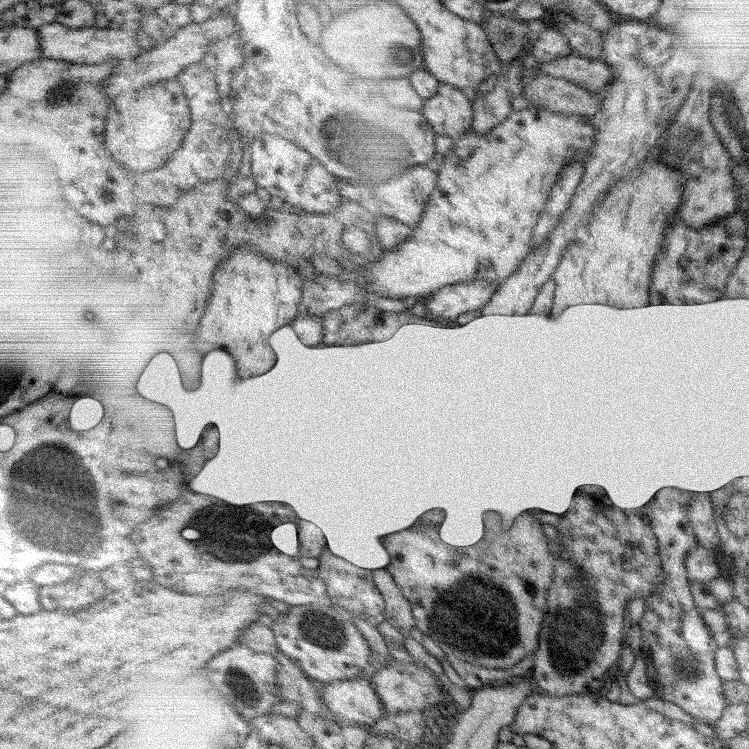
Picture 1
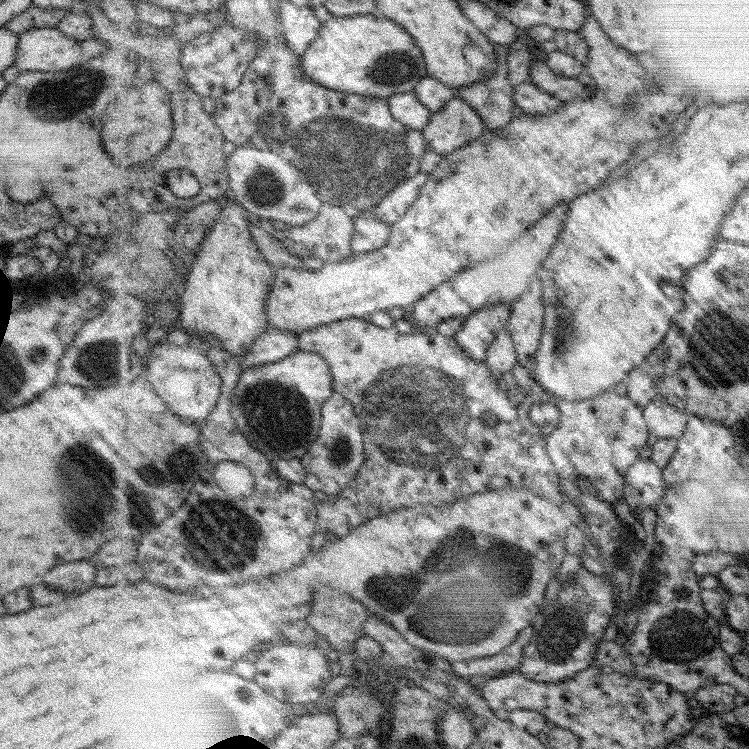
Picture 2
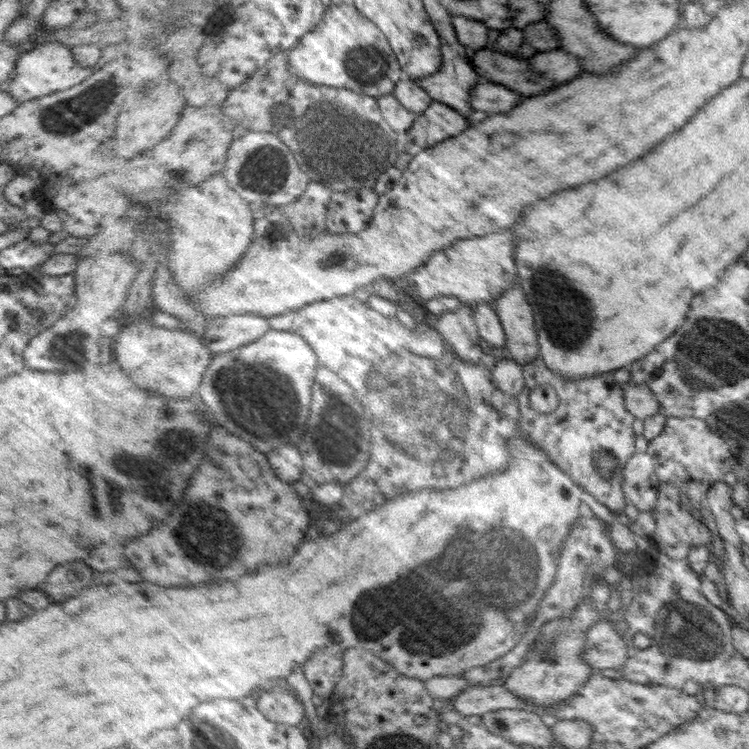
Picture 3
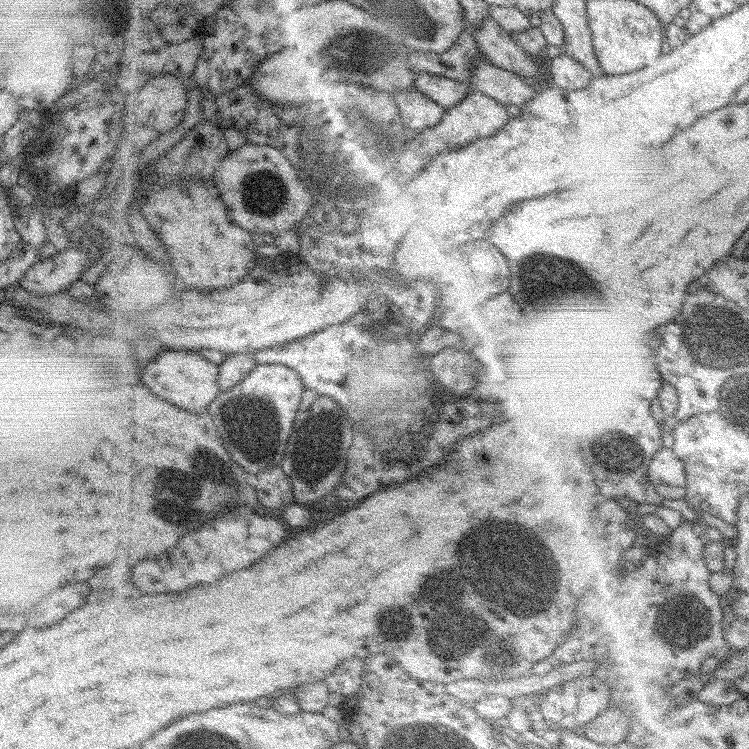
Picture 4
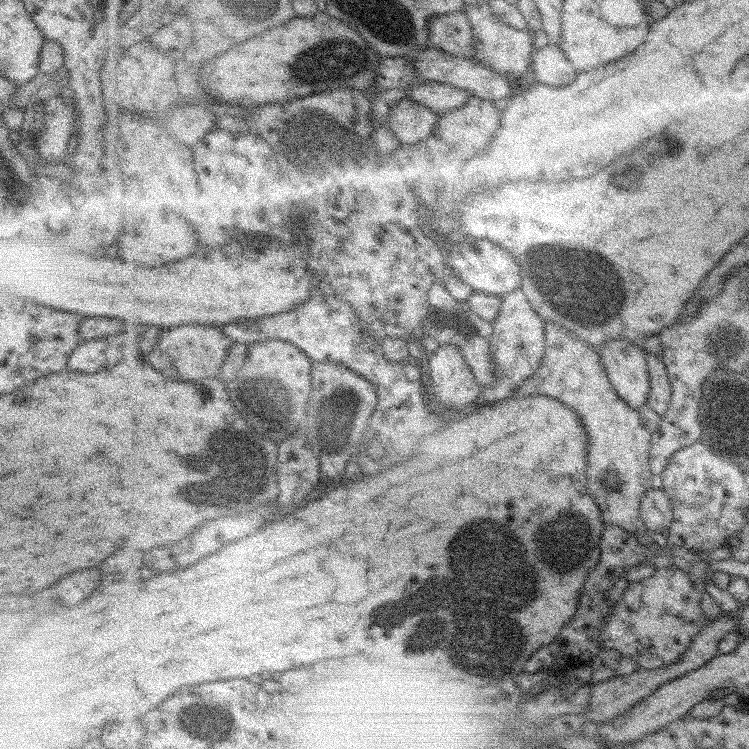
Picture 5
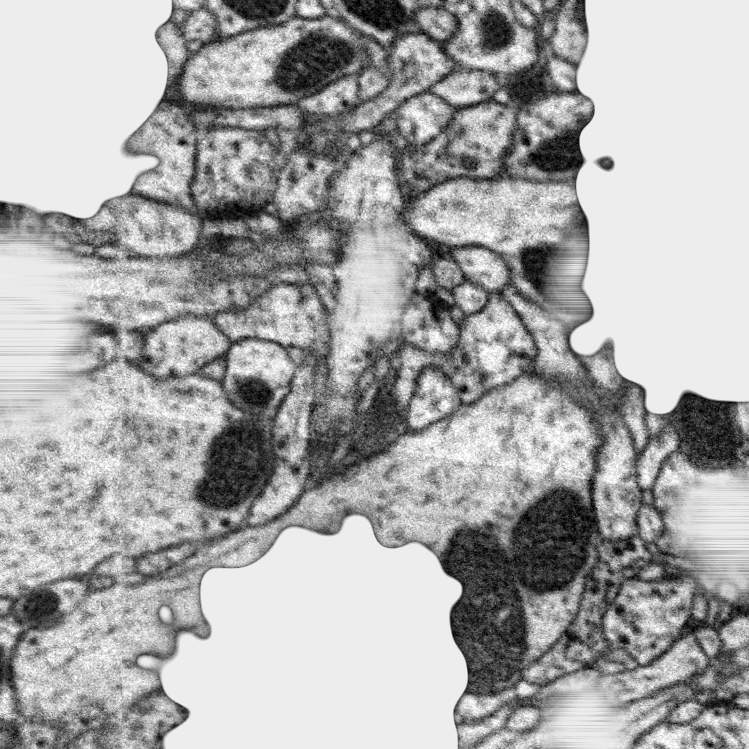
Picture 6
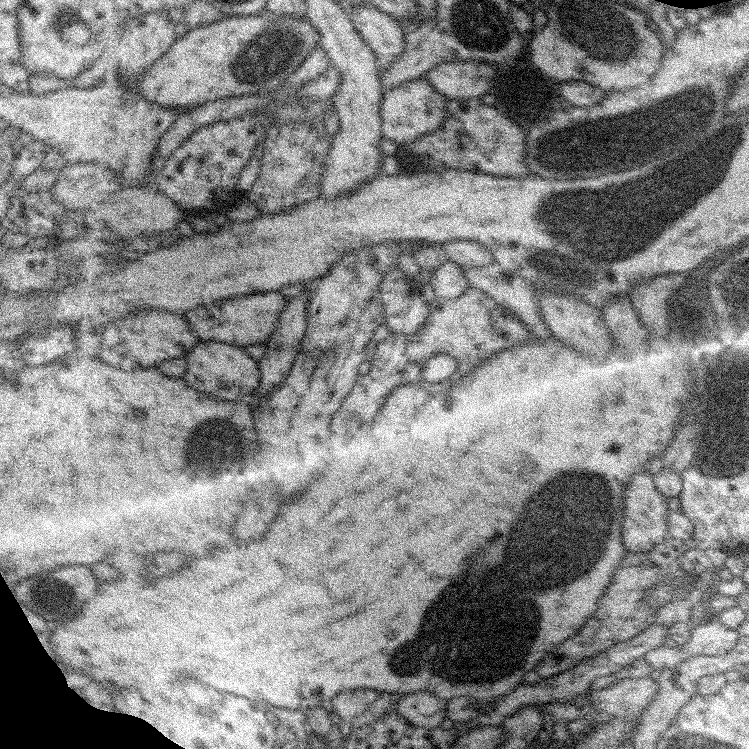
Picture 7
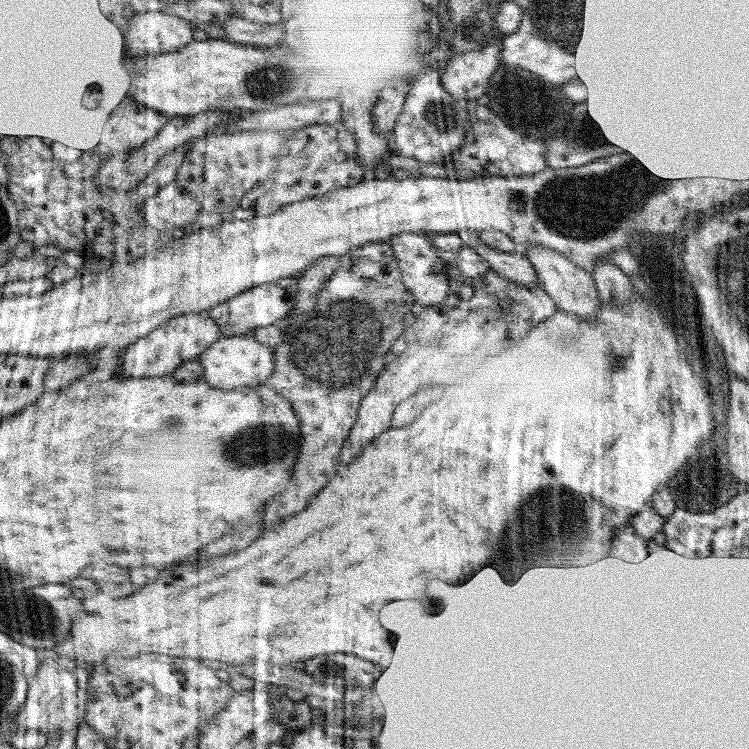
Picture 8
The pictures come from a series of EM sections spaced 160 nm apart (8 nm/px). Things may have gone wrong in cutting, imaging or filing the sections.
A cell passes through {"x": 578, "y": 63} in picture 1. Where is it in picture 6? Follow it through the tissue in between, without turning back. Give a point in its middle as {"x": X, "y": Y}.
{"x": 438, "y": 23}

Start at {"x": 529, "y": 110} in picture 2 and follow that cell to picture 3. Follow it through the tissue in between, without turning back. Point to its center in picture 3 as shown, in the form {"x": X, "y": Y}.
{"x": 489, "y": 97}

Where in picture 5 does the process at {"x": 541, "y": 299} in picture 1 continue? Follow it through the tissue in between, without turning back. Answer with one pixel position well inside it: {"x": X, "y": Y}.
{"x": 519, "y": 340}

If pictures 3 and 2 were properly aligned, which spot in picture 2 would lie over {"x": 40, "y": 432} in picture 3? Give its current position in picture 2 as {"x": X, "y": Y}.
{"x": 71, "y": 438}

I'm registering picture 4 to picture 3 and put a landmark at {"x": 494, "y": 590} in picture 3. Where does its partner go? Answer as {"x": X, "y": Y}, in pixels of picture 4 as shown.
{"x": 515, "y": 592}

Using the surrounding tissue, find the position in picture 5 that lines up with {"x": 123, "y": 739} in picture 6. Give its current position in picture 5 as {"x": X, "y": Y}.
{"x": 132, "y": 737}

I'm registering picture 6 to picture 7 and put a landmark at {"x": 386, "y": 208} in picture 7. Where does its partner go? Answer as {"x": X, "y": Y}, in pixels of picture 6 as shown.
{"x": 404, "y": 209}

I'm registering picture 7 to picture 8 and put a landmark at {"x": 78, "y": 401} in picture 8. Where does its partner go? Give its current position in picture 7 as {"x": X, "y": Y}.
{"x": 64, "y": 382}

